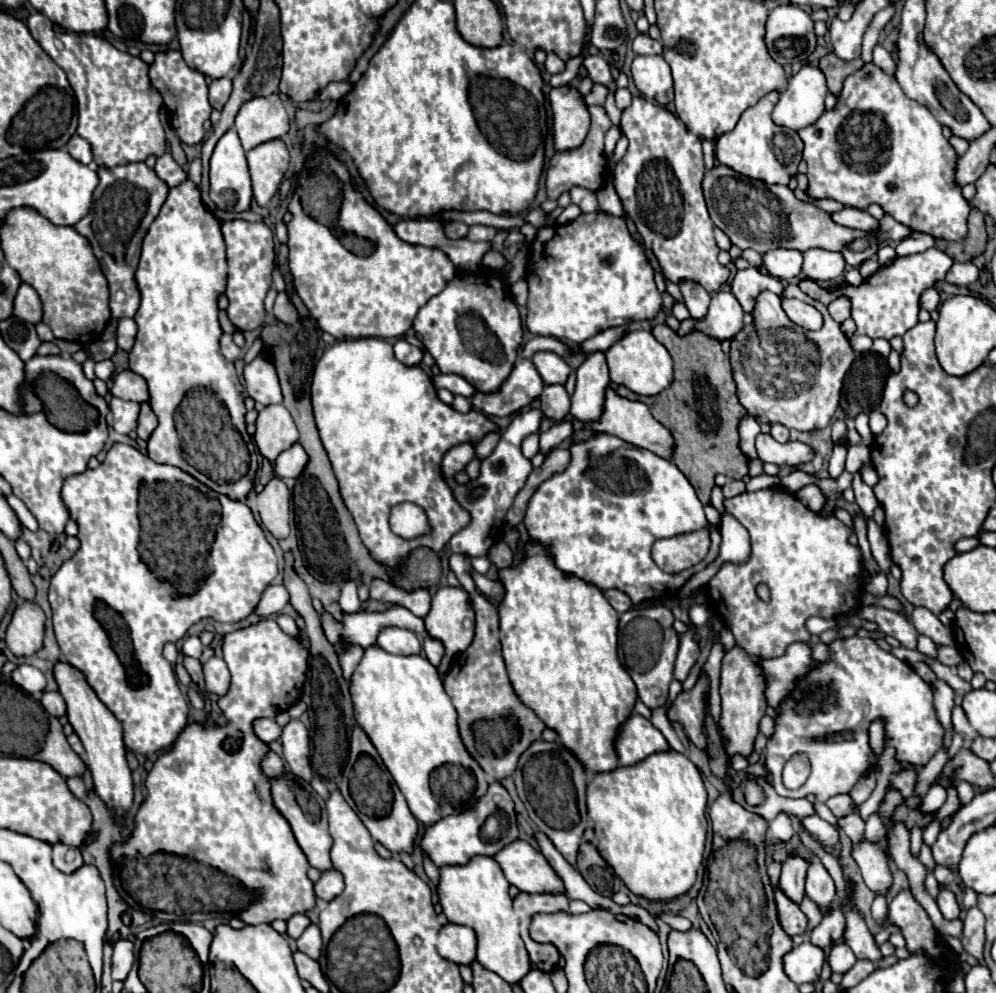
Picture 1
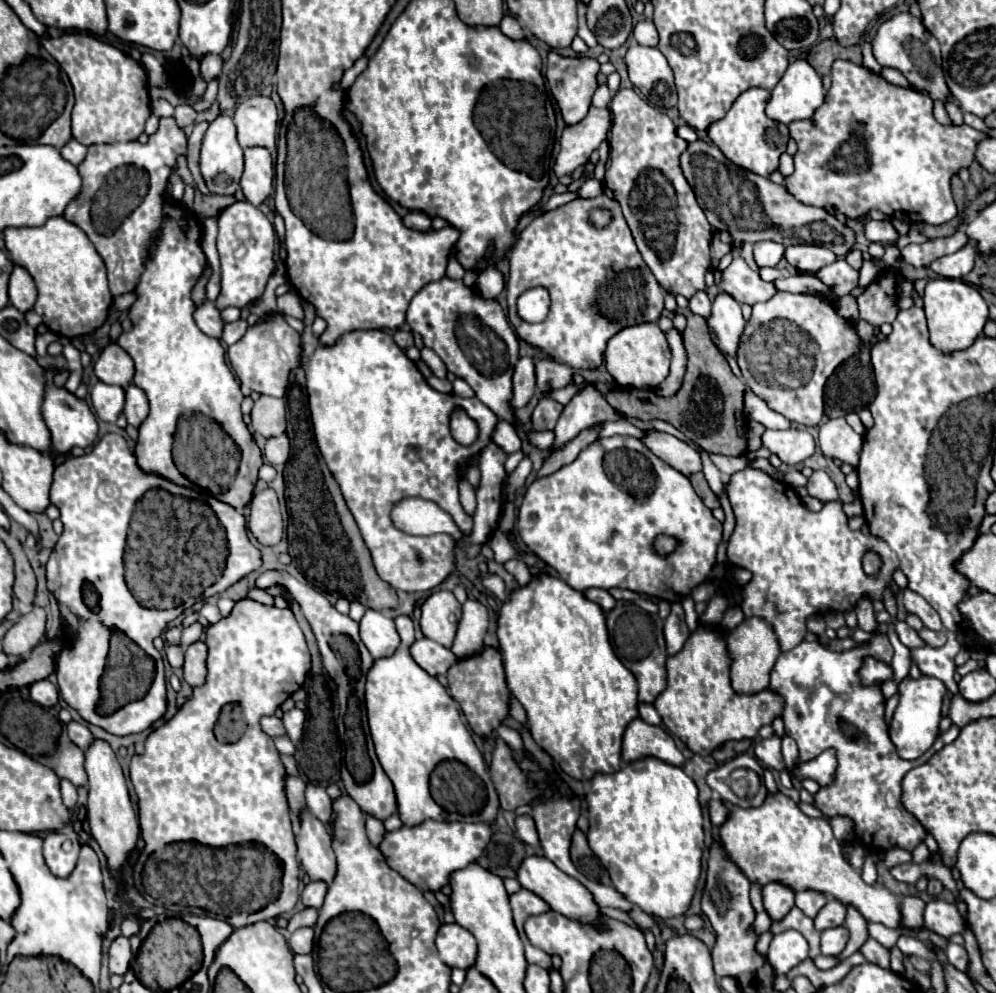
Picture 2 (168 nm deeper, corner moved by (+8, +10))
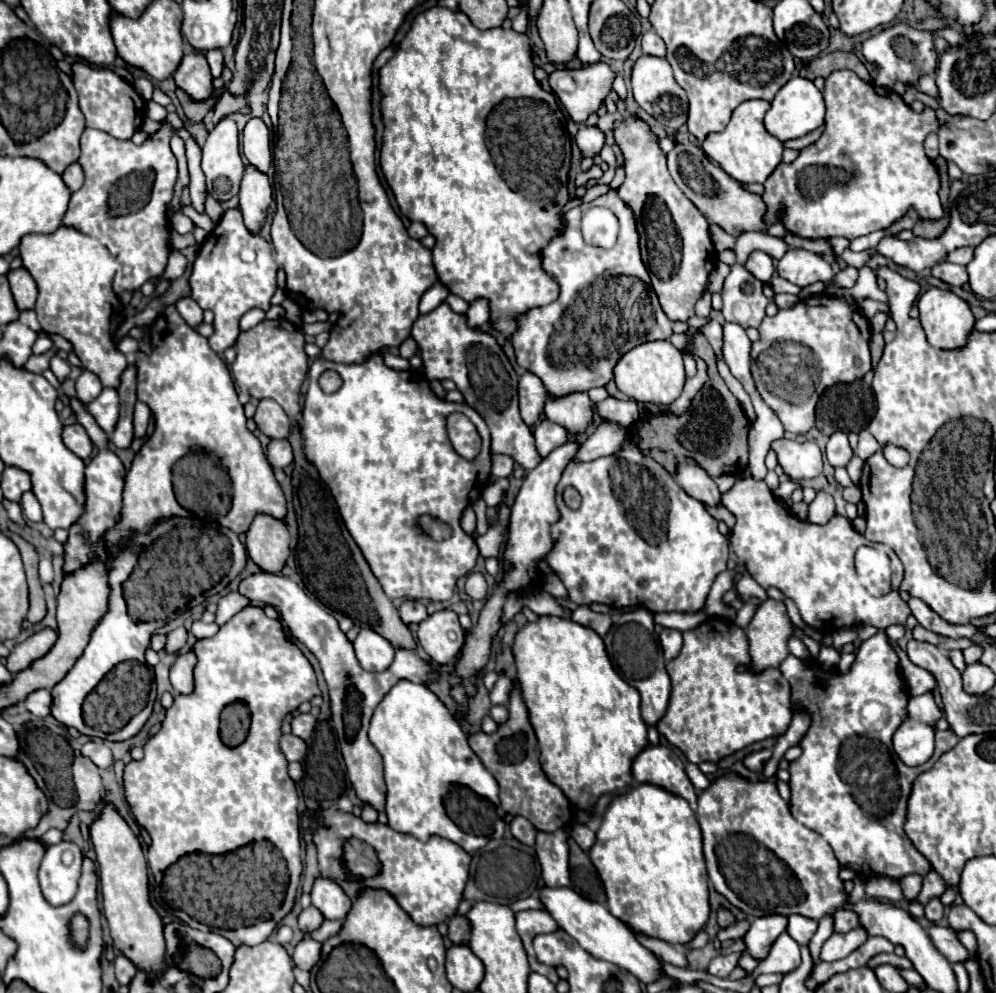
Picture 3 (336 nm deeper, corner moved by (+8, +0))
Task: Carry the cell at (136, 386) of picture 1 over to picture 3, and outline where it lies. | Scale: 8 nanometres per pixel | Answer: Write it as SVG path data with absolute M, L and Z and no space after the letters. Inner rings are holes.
M60 226L54 234L48 234L48 236L44 236L44 234L24 236L18 244L18 252L22 258L22 266L30 272L30 276L38 284L40 294L38 294L34 312L38 314L38 322L40 322L42 330L46 334L58 334L58 336L66 338L68 342L72 342L74 352L82 360L84 368L94 372L100 378L102 386L118 388L120 376L128 366L128 358L124 354L120 354L112 344L112 334L124 316L124 308L112 290L112 280L116 274L114 256L96 238L84 236L76 228L68 228L68 226Z

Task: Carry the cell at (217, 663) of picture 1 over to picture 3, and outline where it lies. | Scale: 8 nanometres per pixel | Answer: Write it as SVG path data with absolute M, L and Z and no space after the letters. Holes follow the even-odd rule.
M194 652L176 656L174 666L170 668L170 682L178 694L190 694L194 690L194 676L192 676L194 666L196 666Z

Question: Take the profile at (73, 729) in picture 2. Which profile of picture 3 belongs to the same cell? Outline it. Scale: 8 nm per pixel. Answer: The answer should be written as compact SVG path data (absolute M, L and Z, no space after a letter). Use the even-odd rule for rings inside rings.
M94 740L86 742L80 748L80 752L82 752L82 756L90 758L98 768L108 768L112 764L112 752L110 752L110 748L104 746L104 744L100 744L100 742L94 742Z

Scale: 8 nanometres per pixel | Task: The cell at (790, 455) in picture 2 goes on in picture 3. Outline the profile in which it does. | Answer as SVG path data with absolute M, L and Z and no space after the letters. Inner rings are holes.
M774 440L772 450L778 456L778 464L784 474L792 480L814 478L822 472L822 452L814 442L796 442L796 440Z

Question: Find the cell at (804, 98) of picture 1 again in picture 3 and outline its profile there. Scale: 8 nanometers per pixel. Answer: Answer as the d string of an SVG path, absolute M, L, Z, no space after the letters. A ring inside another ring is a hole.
M792 76L776 94L772 100L772 108L764 116L766 130L776 136L780 142L786 142L790 138L800 138L824 124L824 98L822 92L814 86L812 80Z

